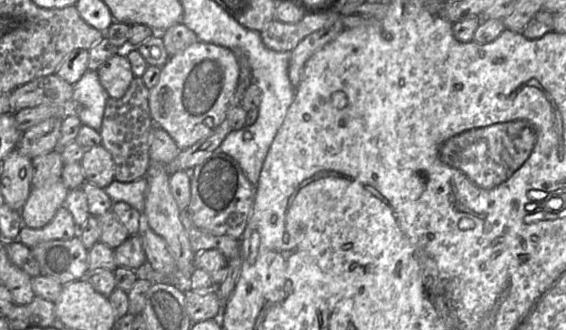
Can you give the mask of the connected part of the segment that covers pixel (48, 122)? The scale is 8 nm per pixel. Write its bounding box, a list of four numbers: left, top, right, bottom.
[16,117,63,159]

